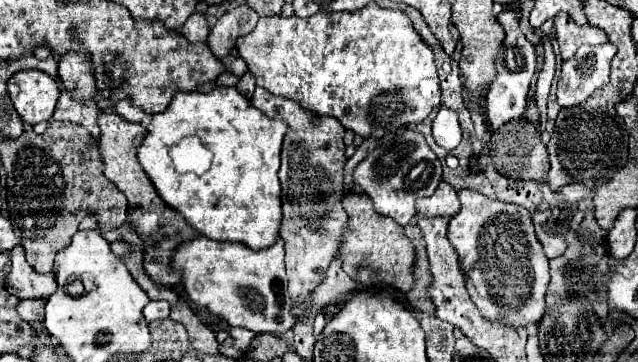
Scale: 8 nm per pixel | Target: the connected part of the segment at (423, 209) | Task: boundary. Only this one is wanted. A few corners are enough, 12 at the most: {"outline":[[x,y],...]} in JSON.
{"outline":[[452,185],[416,201],[416,221],[454,217],[460,211]]}

